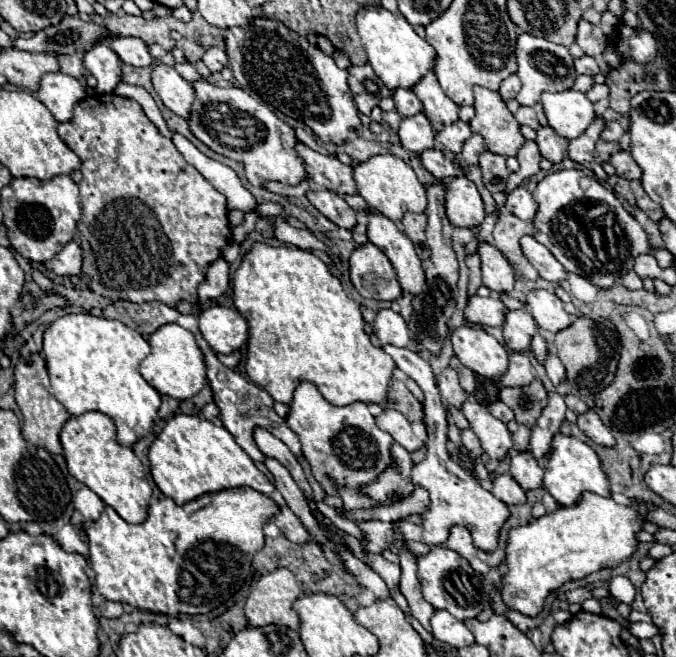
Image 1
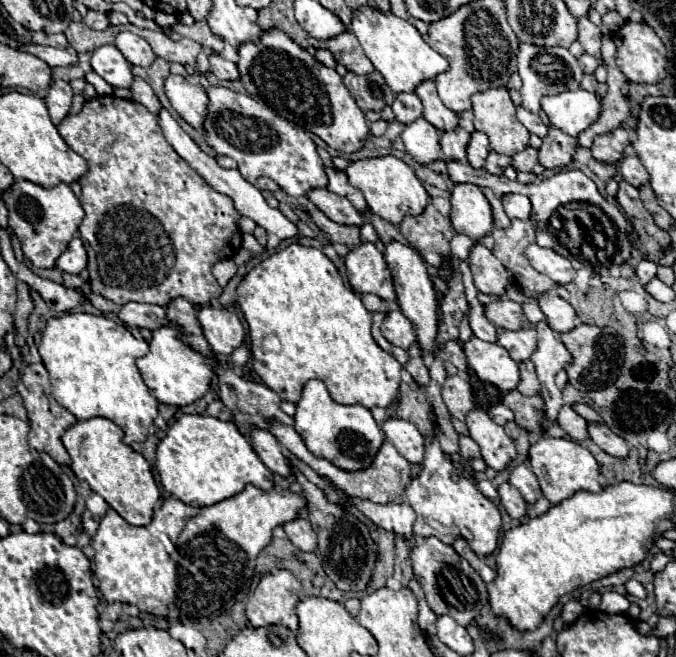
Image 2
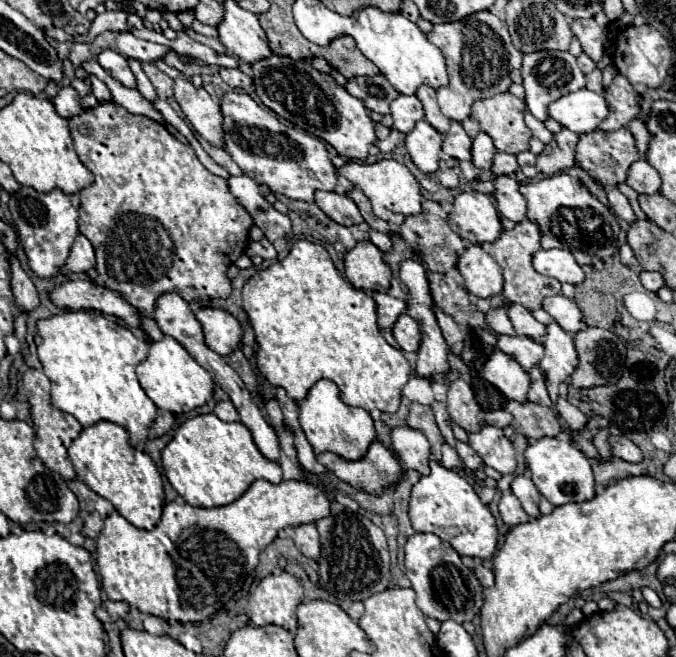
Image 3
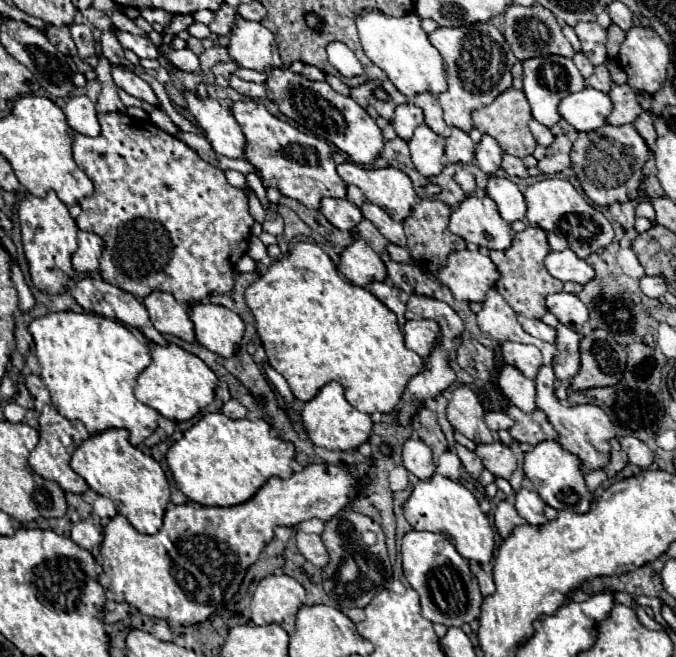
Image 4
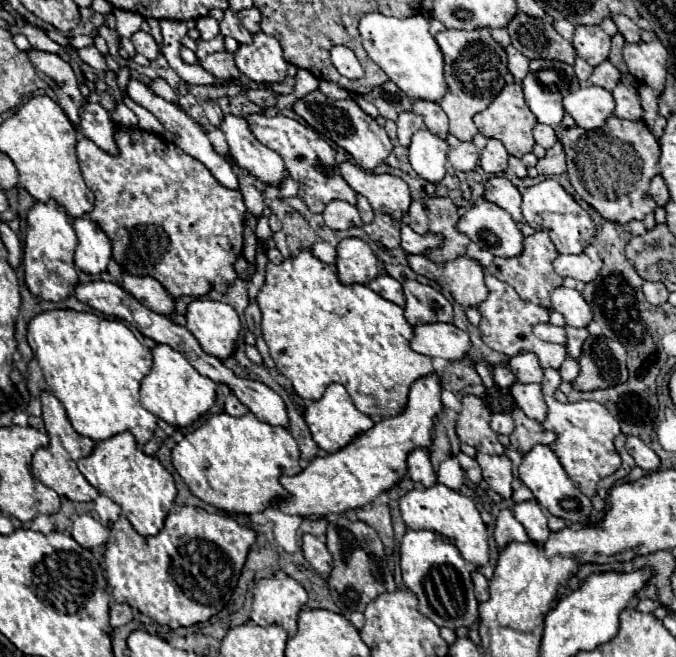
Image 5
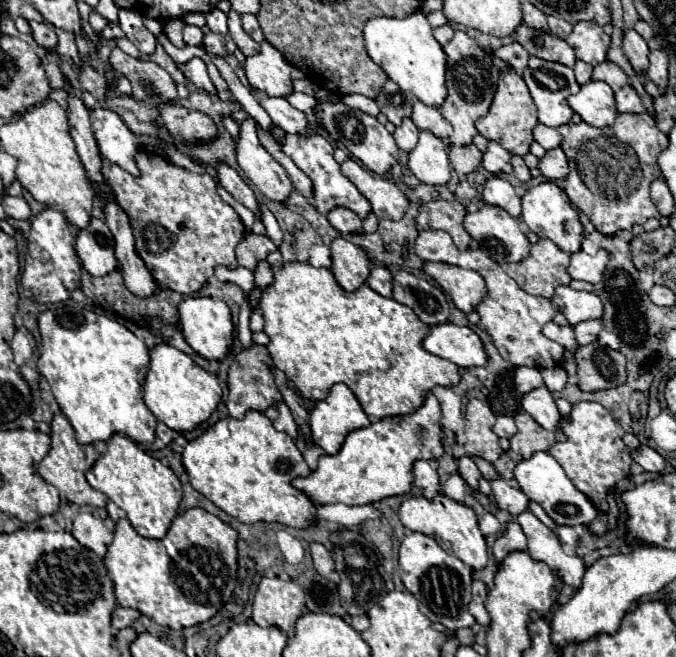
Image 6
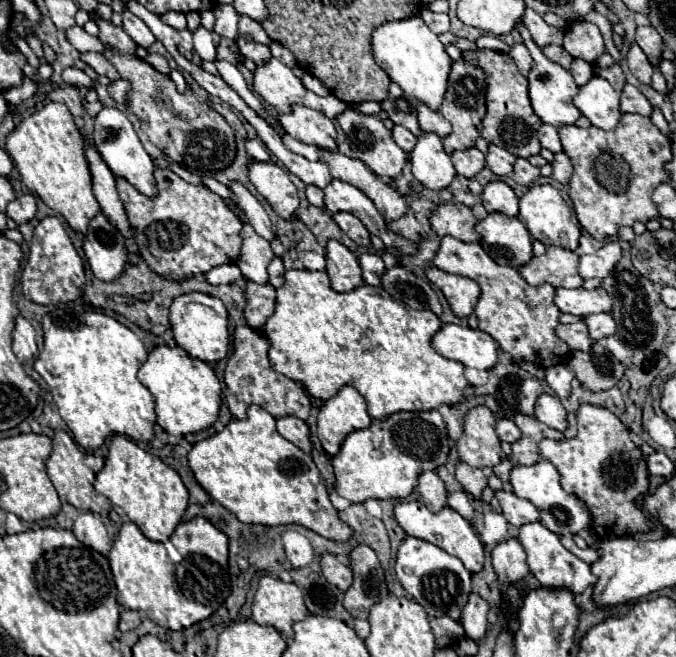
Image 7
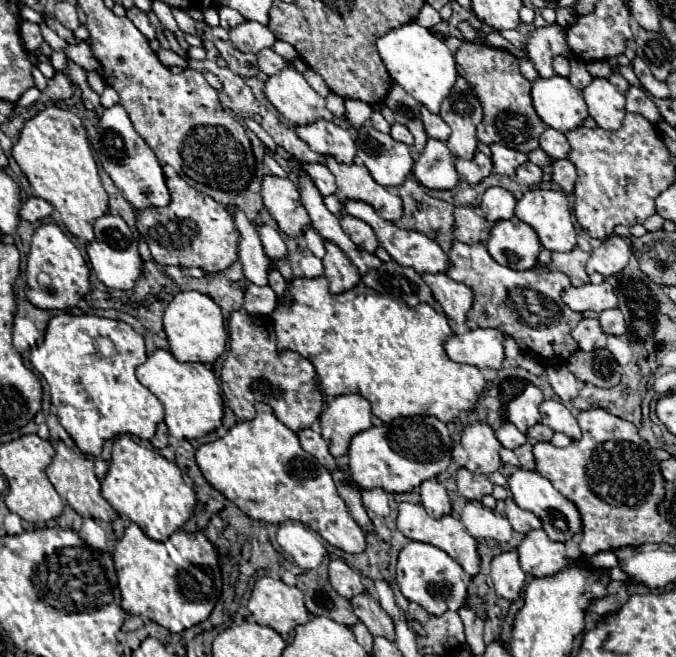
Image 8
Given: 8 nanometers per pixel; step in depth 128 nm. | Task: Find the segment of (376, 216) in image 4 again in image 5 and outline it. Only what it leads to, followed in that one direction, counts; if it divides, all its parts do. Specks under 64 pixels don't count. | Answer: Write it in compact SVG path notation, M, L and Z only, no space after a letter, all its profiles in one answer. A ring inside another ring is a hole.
M400 224L400 246L408 252L408 254L424 254L428 248L440 246L442 244L442 236L438 234L416 234L408 224Z

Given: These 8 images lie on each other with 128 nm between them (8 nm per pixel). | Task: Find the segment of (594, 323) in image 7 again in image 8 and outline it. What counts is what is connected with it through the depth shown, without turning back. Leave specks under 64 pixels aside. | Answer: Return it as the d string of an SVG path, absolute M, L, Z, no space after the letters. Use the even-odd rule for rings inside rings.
M618 308L600 312L598 320L600 320L600 326L604 328L604 334L616 334L616 336L620 336L620 334L624 334L624 330L626 330L622 312L620 312Z

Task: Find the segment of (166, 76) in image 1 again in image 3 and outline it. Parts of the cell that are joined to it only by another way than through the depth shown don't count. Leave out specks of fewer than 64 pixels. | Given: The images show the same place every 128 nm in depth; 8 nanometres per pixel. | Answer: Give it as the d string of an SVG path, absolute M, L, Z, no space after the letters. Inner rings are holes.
M188 78L174 80L174 98L192 128L210 144L222 146L222 112L220 104L204 88L196 88Z

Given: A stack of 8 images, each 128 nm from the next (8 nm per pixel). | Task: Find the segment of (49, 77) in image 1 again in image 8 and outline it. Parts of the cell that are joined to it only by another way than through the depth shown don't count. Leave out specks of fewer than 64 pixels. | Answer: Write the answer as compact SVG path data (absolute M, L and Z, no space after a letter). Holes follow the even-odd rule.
M122 106L106 108L96 126L96 134L90 138L92 150L98 154L102 168L114 180L124 198L132 204L132 208L146 206L166 206L170 202L168 188L164 184L164 174L158 164L156 154L146 146L146 142L136 134L132 122Z

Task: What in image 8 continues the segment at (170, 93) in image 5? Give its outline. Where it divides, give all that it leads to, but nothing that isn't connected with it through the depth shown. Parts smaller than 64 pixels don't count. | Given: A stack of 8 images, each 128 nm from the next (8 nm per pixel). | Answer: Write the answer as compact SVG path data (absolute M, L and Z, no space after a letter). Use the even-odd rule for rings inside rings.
M82 42L82 44L76 44L76 46L68 46L66 48L66 56L70 60L74 60L78 66L82 66L84 70L92 72L92 70L100 70L100 62L92 56L92 48L90 44ZM158 50L158 58L160 58L160 62L166 66L166 68L172 68L174 64L181 67L183 70L188 68L188 62L186 60L182 60L178 54L174 54L172 50Z

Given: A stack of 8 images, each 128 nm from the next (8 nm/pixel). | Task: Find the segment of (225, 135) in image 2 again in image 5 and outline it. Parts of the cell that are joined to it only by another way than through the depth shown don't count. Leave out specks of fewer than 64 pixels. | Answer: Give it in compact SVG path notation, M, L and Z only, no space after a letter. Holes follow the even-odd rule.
M262 112L246 116L250 132L268 148L272 148L286 166L286 174L298 184L298 198L306 202L310 212L320 214L324 206L332 200L346 200L350 204L356 204L356 192L344 182L344 178L338 174L338 164L334 160L336 152L334 148L318 136L312 128L286 118L282 114L266 116Z

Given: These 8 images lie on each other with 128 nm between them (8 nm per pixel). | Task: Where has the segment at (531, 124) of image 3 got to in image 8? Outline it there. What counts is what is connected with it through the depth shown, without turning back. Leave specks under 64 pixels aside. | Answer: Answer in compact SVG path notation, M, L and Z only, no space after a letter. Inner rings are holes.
M547 127L542 134L540 134L540 148L552 156L554 160L558 158L566 158L570 152L570 144L566 142L566 136L554 129Z

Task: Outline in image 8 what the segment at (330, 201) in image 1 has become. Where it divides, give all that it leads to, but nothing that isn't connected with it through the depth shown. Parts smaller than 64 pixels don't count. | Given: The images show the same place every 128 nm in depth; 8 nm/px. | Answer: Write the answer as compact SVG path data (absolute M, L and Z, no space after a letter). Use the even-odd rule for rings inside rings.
M344 214L340 218L340 224L342 224L342 230L350 236L350 240L358 248L362 248L366 252L374 252L376 250L376 246L378 246L376 234L374 234L374 230L366 222L362 222L362 220L358 220L358 218L350 216L350 214Z

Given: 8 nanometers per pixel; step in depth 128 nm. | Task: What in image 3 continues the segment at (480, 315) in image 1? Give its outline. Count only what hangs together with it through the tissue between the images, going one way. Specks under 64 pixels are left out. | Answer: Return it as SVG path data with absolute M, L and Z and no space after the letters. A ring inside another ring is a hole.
M510 304L508 306L508 318L512 320L512 326L516 328L518 334L532 336L532 338L540 338L540 336L546 334L544 324L536 322L532 318L532 314L524 306L520 306L520 304Z

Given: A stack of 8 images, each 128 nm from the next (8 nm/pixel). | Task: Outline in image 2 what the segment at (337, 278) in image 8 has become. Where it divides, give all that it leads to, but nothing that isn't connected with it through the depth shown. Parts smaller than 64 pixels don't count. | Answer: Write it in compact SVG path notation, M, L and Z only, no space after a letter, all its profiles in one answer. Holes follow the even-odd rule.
M364 242L346 256L348 282L358 294L376 294L384 300L396 300L392 274L376 244Z

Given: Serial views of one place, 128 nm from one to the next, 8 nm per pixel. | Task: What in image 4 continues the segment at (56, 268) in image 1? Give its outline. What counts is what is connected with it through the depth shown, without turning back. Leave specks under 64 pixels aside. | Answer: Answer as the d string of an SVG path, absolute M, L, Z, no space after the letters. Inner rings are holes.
M78 232L78 250L72 254L72 266L76 272L96 272L98 260L104 248L104 240L98 234Z

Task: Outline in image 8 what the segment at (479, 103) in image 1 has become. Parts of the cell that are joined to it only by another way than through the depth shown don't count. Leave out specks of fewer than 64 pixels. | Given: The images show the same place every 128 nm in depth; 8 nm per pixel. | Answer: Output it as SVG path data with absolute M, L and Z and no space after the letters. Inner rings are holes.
M464 42L462 48L456 52L456 70L474 86L474 92L484 108L484 120L480 124L482 132L478 132L480 142L484 144L496 142L524 154L538 148L538 136L544 132L546 124L540 120L532 106L530 98L532 84L520 74L518 60L514 54L502 48Z

